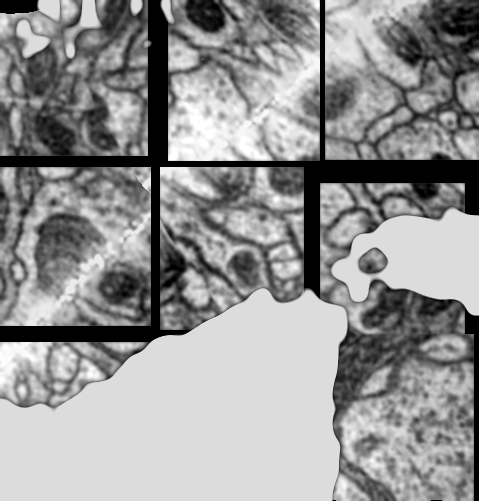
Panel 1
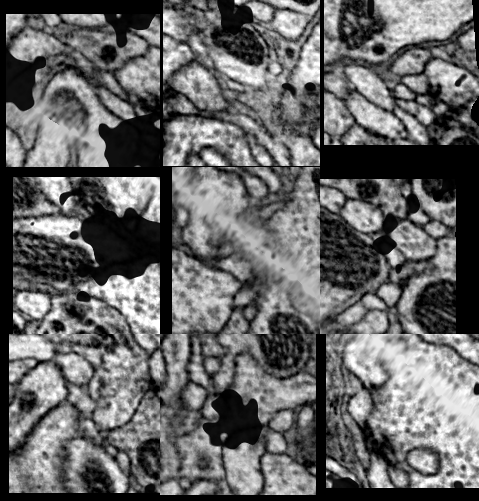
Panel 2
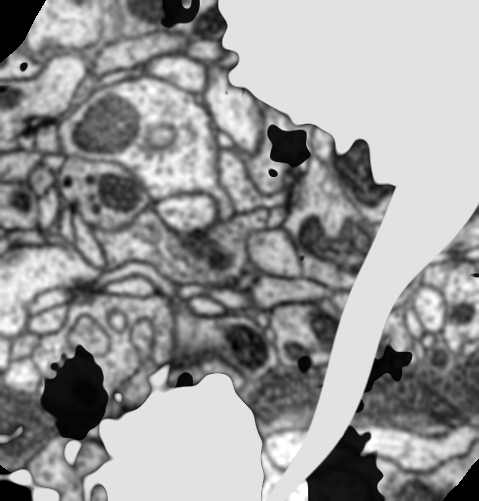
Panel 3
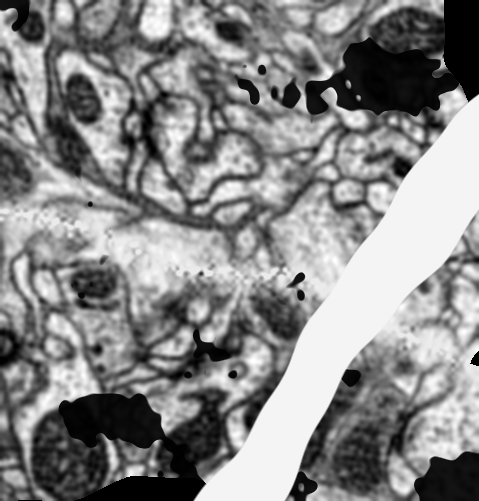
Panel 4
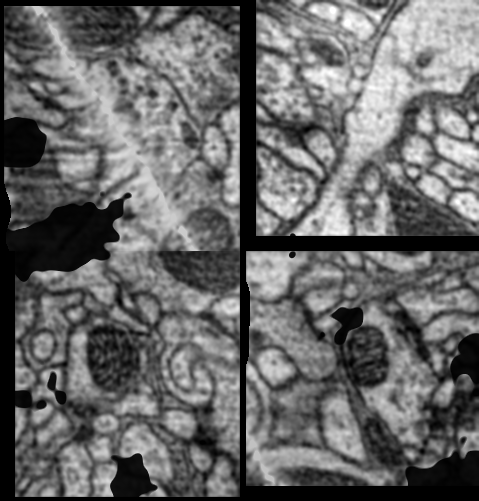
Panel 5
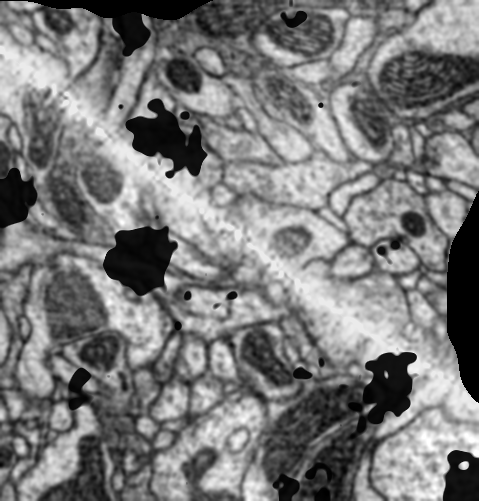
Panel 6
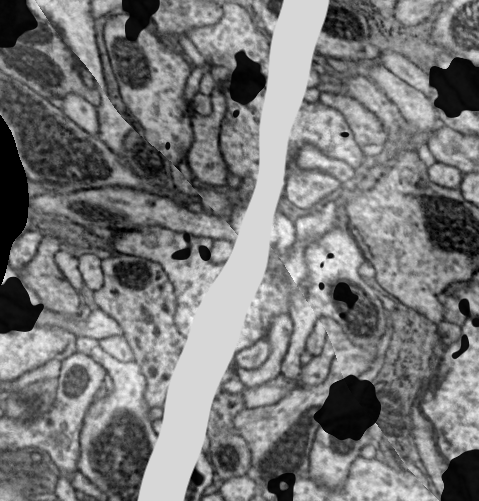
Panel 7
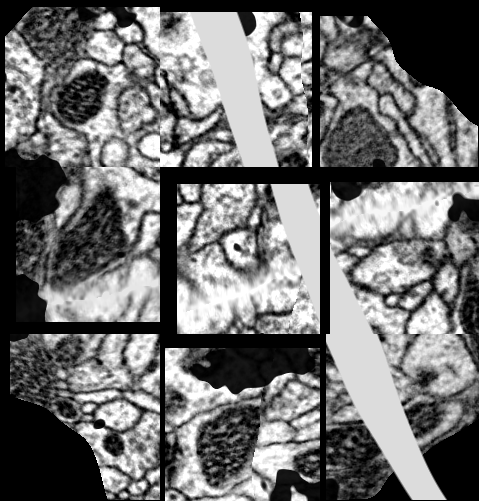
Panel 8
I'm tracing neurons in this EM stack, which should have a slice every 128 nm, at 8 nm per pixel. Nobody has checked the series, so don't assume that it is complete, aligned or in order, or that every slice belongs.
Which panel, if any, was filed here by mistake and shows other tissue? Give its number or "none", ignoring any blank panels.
none

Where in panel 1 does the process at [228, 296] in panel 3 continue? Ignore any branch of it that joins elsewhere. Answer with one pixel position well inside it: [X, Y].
[291, 270]

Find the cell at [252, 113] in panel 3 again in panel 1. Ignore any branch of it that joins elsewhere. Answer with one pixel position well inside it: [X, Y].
[113, 118]

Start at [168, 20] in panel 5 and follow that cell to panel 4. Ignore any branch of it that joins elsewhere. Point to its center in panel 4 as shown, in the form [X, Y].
[155, 183]

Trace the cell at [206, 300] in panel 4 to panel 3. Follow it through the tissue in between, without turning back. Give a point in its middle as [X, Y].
[194, 213]

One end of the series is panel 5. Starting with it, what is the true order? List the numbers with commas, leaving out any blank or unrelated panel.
5, 2, 7, 4, 6, 1, 8, 3

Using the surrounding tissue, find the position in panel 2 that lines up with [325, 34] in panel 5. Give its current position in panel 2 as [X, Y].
[252, 29]

